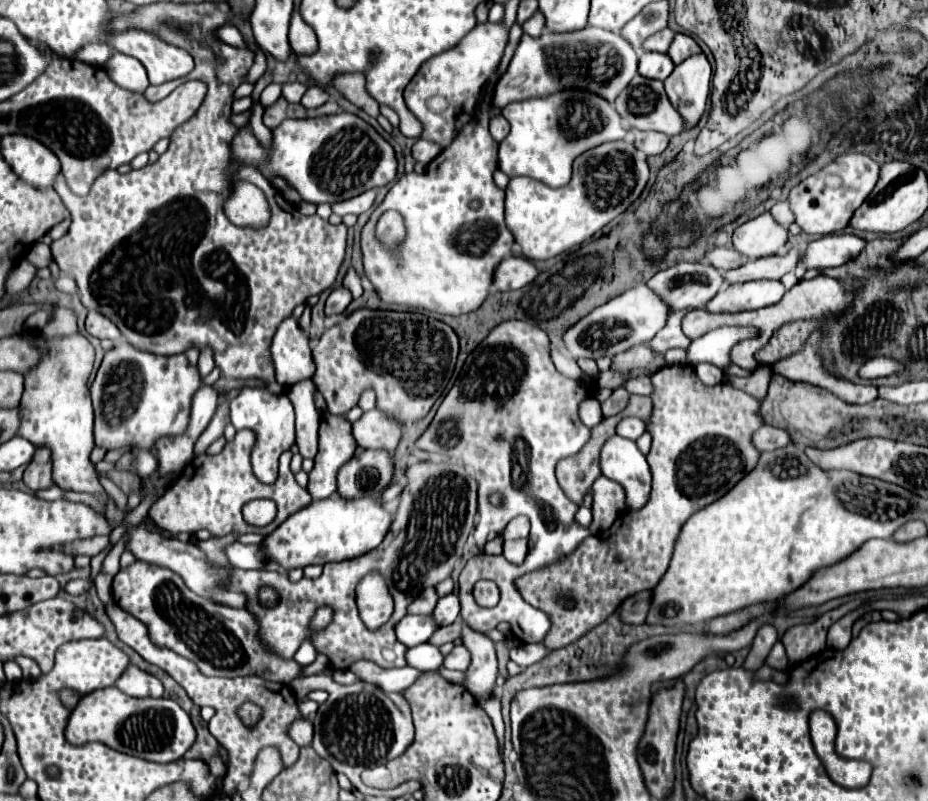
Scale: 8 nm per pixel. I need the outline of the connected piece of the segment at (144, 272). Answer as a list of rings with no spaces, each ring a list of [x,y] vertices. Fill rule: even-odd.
[[[227,2],[151,4],[151,6],[145,6],[145,8],[139,8],[137,12],[129,14],[129,16],[115,18],[115,22],[111,24],[113,30],[115,30],[115,28],[119,28],[119,30],[129,28],[131,22],[133,22],[133,26],[137,24],[137,26],[149,28],[151,32],[155,32],[157,36],[161,36],[165,42],[169,40],[171,44],[177,44],[177,46],[187,48],[187,50],[193,54],[193,58],[195,58],[195,68],[193,68],[193,72],[189,72],[185,78],[171,80],[171,82],[159,84],[159,86],[149,86],[149,88],[143,92],[147,100],[163,100],[163,98],[169,96],[179,84],[189,82],[189,80],[201,80],[201,82],[205,82],[205,84],[209,86],[209,90],[207,90],[207,96],[205,96],[205,100],[203,100],[199,112],[197,112],[189,122],[185,122],[183,126],[179,126],[179,128],[171,134],[171,138],[169,138],[171,142],[169,142],[167,152],[161,154],[159,160],[157,160],[155,164],[145,166],[145,168],[141,168],[141,170],[133,170],[133,172],[129,172],[129,174],[117,174],[115,170],[107,170],[105,174],[101,174],[101,176],[95,180],[95,184],[93,184],[93,188],[91,188],[91,192],[89,192],[87,198],[75,198],[75,196],[69,192],[69,188],[65,186],[63,176],[59,176],[59,178],[57,178],[57,184],[55,184],[55,186],[57,186],[55,190],[61,192],[61,200],[63,200],[65,206],[69,208],[73,222],[71,222],[69,232],[67,232],[63,238],[55,240],[55,242],[51,244],[51,248],[53,248],[53,260],[57,262],[57,266],[61,268],[61,272],[65,272],[65,274],[69,274],[69,276],[75,278],[83,306],[85,306],[87,310],[101,312],[103,316],[107,316],[109,320],[113,320],[113,322],[117,324],[117,328],[121,330],[121,334],[127,338],[127,342],[133,344],[135,348],[145,350],[145,352],[153,352],[153,354],[163,354],[163,356],[185,354],[189,348],[197,348],[199,352],[205,350],[205,348],[211,348],[211,350],[213,350],[213,358],[215,358],[215,366],[223,372],[225,378],[259,378],[259,380],[263,380],[263,386],[241,386],[237,398],[231,400],[231,424],[233,424],[237,430],[247,428],[247,430],[253,430],[253,432],[255,432],[255,444],[253,444],[253,448],[251,448],[251,466],[253,466],[253,474],[257,476],[259,482],[273,484],[273,482],[277,480],[277,460],[279,460],[279,456],[295,444],[295,424],[293,424],[293,422],[295,422],[295,414],[293,414],[293,406],[291,406],[291,402],[289,402],[289,398],[287,398],[285,388],[275,380],[273,360],[271,360],[271,354],[269,354],[271,338],[273,338],[277,326],[279,326],[287,316],[291,316],[291,312],[293,312],[295,306],[305,304],[305,300],[307,300],[309,296],[321,294],[323,290],[327,290],[327,288],[333,286],[333,282],[335,282],[335,278],[337,278],[337,272],[339,272],[339,268],[341,268],[341,264],[343,264],[343,258],[345,258],[347,226],[345,226],[345,224],[333,226],[333,224],[329,224],[327,220],[321,220],[319,216],[309,216],[309,218],[307,218],[307,216],[301,216],[301,212],[299,212],[293,204],[289,204],[289,202],[283,198],[283,194],[281,194],[277,188],[273,188],[273,186],[269,184],[269,180],[267,180],[255,166],[251,166],[251,164],[239,164],[239,168],[237,168],[235,172],[229,170],[231,164],[233,164],[231,142],[233,142],[235,134],[239,132],[239,128],[237,128],[235,124],[231,124],[231,102],[233,102],[231,96],[233,96],[233,90],[243,82],[247,70],[253,66],[255,52],[251,52],[251,50],[237,50],[237,48],[231,48],[231,46],[227,46],[227,44],[223,44],[223,42],[219,42],[219,40],[213,38],[213,32],[215,32],[219,26],[227,24],[227,18],[229,18],[229,4],[227,4]],[[235,180],[247,180],[247,182],[255,184],[257,188],[261,188],[261,190],[265,192],[265,198],[267,198],[269,210],[271,210],[271,218],[269,218],[267,226],[263,226],[263,228],[259,228],[259,230],[241,228],[241,226],[225,226],[225,220],[227,220],[227,216],[225,216],[225,202],[227,202],[227,198],[229,198],[229,186],[231,186]],[[217,304],[227,304],[227,308],[233,306],[233,314],[217,314]]]

